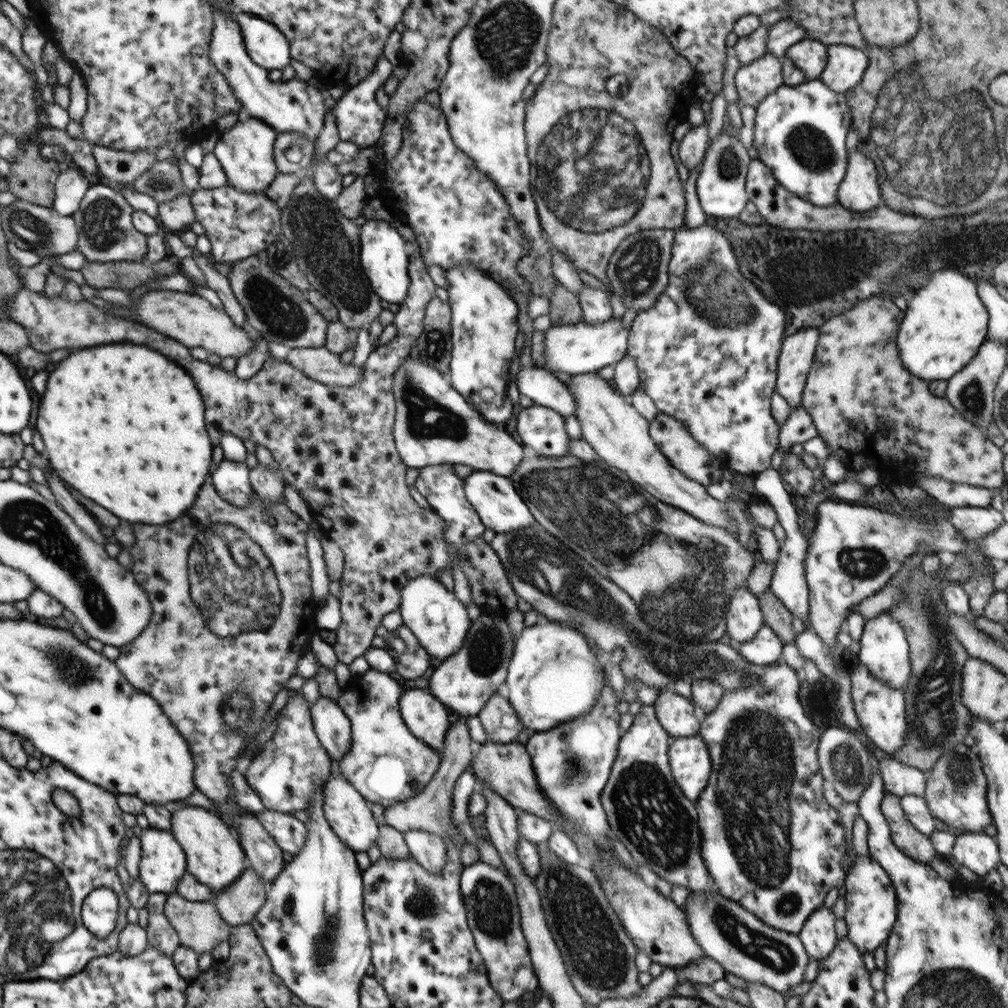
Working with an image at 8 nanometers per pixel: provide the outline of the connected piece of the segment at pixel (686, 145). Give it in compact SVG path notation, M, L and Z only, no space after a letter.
M705 122L698 127L692 126L679 142L678 154L680 160L689 171L701 166L710 140L707 123Z

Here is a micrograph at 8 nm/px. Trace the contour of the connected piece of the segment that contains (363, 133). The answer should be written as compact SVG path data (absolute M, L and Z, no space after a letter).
M383 54L378 59L373 73L354 88L345 90L342 98L337 100L338 103L332 108L332 113L334 113L335 123L342 141L353 142L360 148L372 147L378 141L382 128L384 128L386 114L375 101L375 91L391 77L393 67L393 64Z

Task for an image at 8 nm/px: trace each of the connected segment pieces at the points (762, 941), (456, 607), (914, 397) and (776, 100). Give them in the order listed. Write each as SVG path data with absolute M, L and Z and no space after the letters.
M717 891L714 893L691 892L682 909L688 925L690 925L690 930L692 930L692 937L696 938L698 944L702 946L704 955L718 962L725 973L731 973L746 981L763 984L762 986L768 986L768 988L772 988L782 995L803 982L806 967L811 959L807 956L806 950L797 935L767 926L757 916L734 902L734 899L730 899Z
M423 574L418 578L410 579L406 587L401 590L400 596L398 611L402 616L403 624L414 633L430 656L444 661L462 648L472 622L466 607L456 598L454 592L447 590L438 579Z
M889 297L886 300L870 298L819 326L818 346L801 400L813 418L818 436L828 444L830 456L836 456L848 472L876 468L881 483L894 489L901 485L914 486L922 476L934 476L952 484L1001 489L1007 482L1003 472L1005 456L1002 449L988 439L987 430L962 418L947 398L936 398L920 378L904 370L895 343L902 318L904 311Z
M819 78L797 85L780 85L756 107L753 146L760 159L786 190L820 208L828 208L839 202L837 192L846 176L848 153L846 134L853 124L850 106L845 93L830 90Z

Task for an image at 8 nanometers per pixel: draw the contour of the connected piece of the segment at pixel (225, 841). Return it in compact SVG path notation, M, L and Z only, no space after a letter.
M180 806L172 811L171 831L188 857L188 872L198 882L209 886L214 894L229 888L242 875L245 850L232 838L228 826L222 824L218 815L196 806Z

